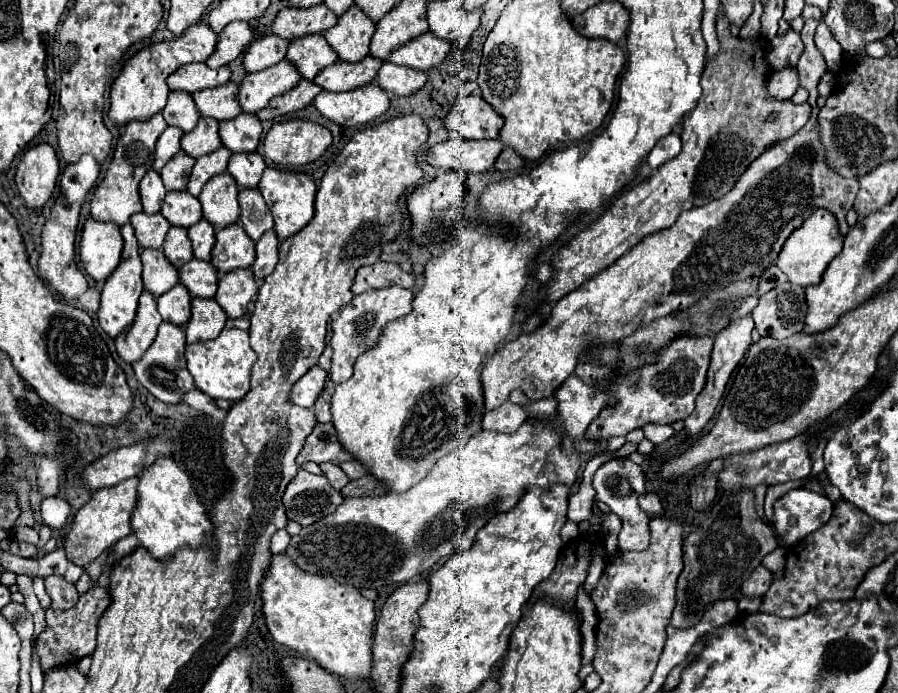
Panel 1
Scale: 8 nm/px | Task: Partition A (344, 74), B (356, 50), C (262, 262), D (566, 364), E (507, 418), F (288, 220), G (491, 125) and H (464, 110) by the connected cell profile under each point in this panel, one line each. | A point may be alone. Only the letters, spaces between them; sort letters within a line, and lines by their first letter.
A
B
C
D
E
F
G H

